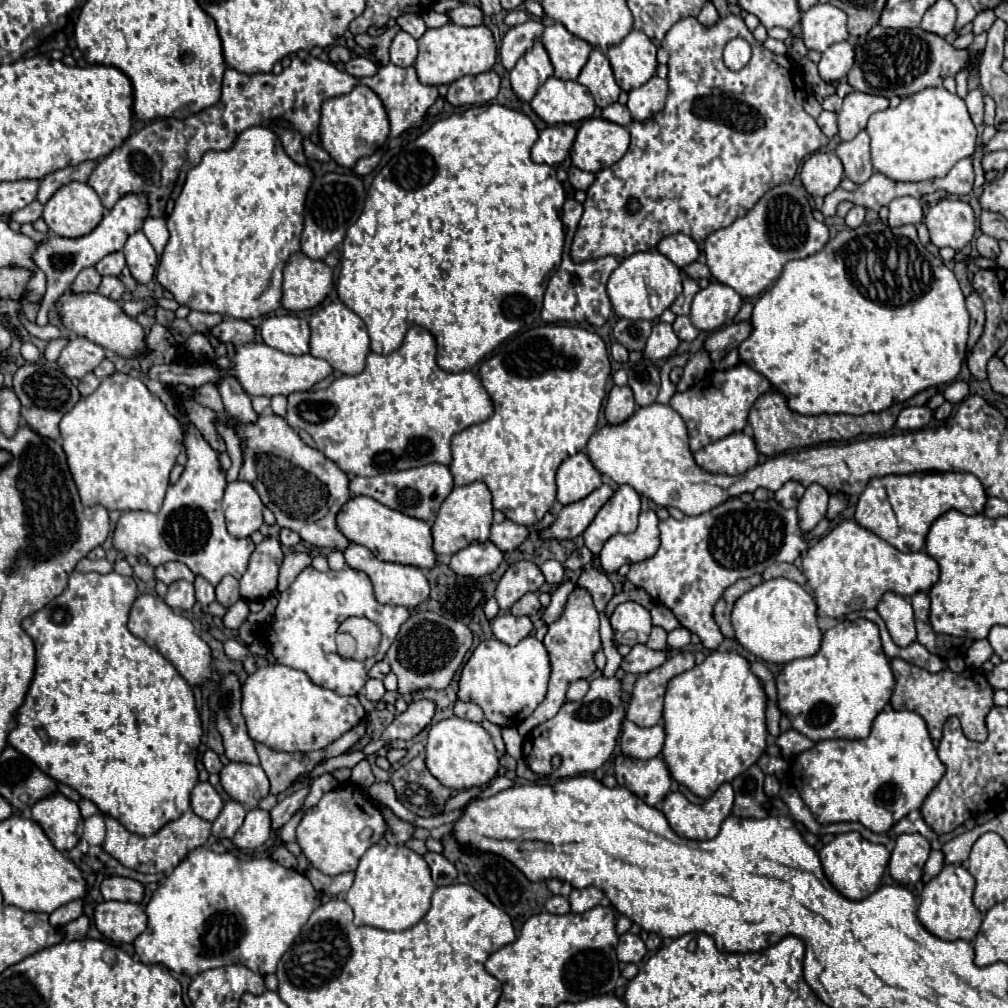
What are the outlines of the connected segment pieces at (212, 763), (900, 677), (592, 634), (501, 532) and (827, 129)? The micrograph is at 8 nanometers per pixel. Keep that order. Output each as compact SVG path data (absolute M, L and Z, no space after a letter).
M207 750L207 752L205 752L205 756L203 756L203 764L205 764L205 768L207 768L209 774L219 774L221 768L223 768L219 756L217 756L213 750Z
M895 658L891 662L897 686L891 696L891 706L895 710L913 710L923 716L923 720L929 726L929 734L933 740L941 740L943 736L943 724L949 716L957 716L961 720L963 732L969 740L975 742L985 742L987 740L987 726L985 726L985 716L993 708L993 694L995 690L987 682L987 678L975 670L973 672L961 672L955 674L951 670L941 670L937 674L931 674L923 668L917 668L901 658Z
M575 588L569 594L569 600L565 604L563 614L553 624L549 624L549 630L547 630L547 636L545 636L543 644L545 644L545 648L549 652L549 660L551 660L549 690L547 690L545 700L537 706L537 710L519 724L517 730L519 730L521 736L529 734L541 722L553 718L559 712L559 708L565 704L565 692L567 692L567 686L571 682L581 680L581 678L589 678L597 670L595 662L593 662L593 656L601 648L601 640L599 640L599 612L593 606L593 598L591 598L591 594L585 588Z
M505 520L501 524L491 526L491 542L501 548L503 552L519 548L529 538L529 528L515 524L511 520Z
M821 112L819 118L817 118L817 124L821 128L821 132L827 136L827 138L833 138L837 134L837 116L835 112Z

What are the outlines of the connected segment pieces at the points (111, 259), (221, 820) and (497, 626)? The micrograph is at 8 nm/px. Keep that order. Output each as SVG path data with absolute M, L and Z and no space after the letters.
M113 252L95 264L95 270L101 276L119 276L125 268L125 256L121 252Z
M229 800L225 806L223 806L223 810L221 810L221 814L217 816L217 820L213 822L213 830L211 830L211 834L215 836L215 838L233 838L233 834L239 830L239 826L243 824L243 820L245 820L245 814L247 814L247 810L239 804L239 802L235 802L235 800Z
M511 612L495 616L491 626L493 626L495 638L499 642L503 642L503 644L509 644L509 646L519 644L525 636L529 636L533 632L533 624L531 624L531 620L527 616L517 618Z

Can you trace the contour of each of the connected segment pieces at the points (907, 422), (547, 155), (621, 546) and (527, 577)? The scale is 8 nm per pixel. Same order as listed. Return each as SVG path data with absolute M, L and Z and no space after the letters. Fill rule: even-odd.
M907 406L901 410L899 418L897 418L897 428L901 430L921 430L923 426L929 424L929 420L933 418L933 412L927 406Z
M569 124L545 128L539 134L539 140L535 142L535 146L531 148L533 162L549 164L549 166L561 164L569 156L575 136L577 136L577 130Z
M645 510L639 516L639 526L631 534L611 536L601 554L599 562L605 572L617 572L623 564L643 562L659 550L659 518L653 510Z
M517 562L517 564L509 566L495 590L499 608L503 612L509 610L523 594L535 592L543 584L545 584L545 576L541 574L539 566L535 566L533 562Z

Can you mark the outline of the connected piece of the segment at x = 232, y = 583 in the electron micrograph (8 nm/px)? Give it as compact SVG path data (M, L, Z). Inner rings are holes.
M225 576L225 578L215 586L215 594L217 594L217 602L221 602L225 608L229 608L229 606L235 604L237 600L241 600L239 580L233 578L233 576Z

